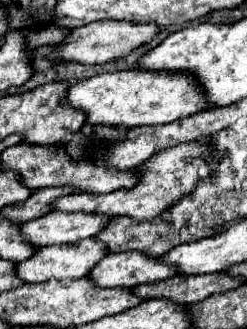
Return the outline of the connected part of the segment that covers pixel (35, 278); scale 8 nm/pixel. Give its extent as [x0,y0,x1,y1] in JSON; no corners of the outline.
[16,238,106,282]

